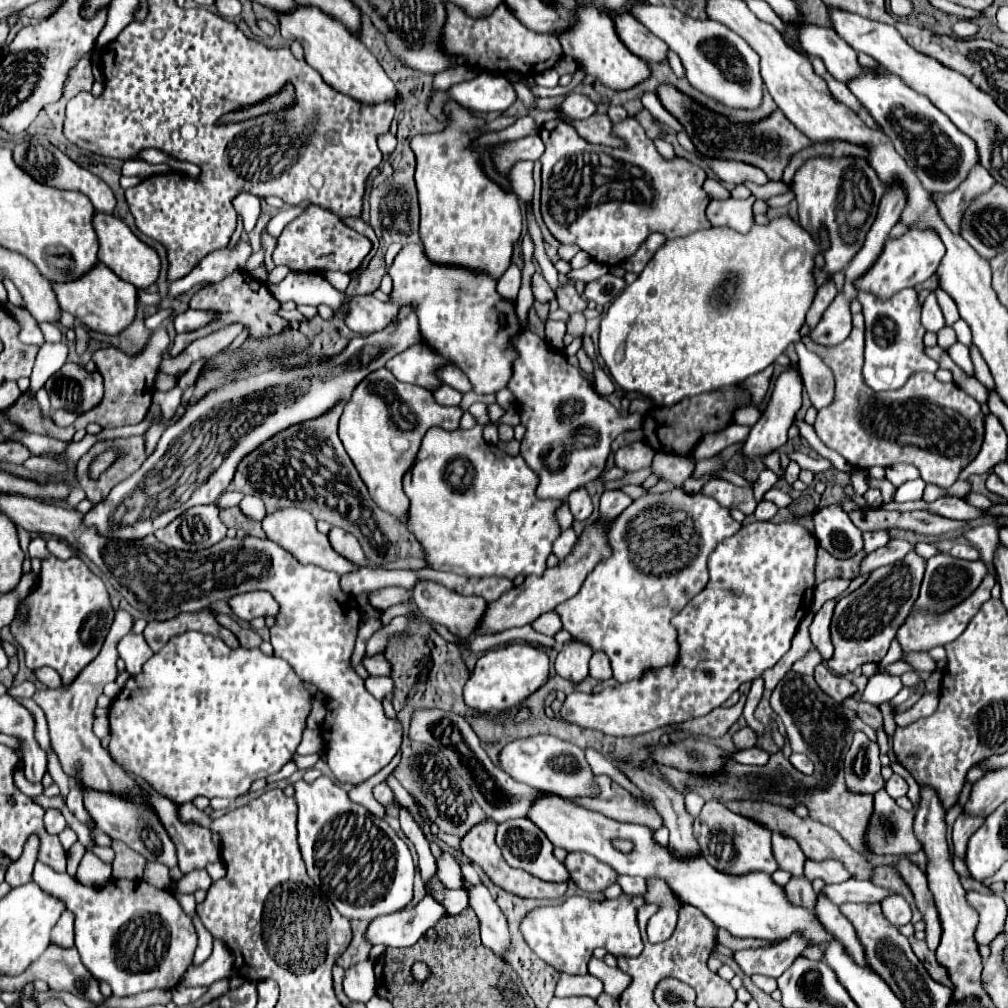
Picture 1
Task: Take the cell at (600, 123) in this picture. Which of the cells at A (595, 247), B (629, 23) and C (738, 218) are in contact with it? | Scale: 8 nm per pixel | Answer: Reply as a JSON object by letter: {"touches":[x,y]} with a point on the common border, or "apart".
{"A":{"touches":[594,142]},"B":"apart","C":"apart"}

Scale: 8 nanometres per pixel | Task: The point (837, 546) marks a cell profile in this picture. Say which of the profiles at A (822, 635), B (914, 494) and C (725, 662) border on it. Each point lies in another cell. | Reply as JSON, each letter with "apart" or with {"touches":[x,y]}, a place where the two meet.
{"A":"apart","B":"apart","C":{"touches":[815,538]}}

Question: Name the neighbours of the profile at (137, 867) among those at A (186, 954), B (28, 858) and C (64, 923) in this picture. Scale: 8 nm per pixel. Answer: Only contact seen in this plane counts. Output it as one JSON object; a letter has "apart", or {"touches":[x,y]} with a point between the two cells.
{"A":{"touches":[127,878]},"B":"apart","C":"apart"}

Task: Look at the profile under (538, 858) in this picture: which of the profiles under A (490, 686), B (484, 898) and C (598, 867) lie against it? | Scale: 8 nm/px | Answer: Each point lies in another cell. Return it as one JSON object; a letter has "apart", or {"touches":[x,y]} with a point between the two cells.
{"A":"apart","B":"apart","C":{"touches":[567,870]}}

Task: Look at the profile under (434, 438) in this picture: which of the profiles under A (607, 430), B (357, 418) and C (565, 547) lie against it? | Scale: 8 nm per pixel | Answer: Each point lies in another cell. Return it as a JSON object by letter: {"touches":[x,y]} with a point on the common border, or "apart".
{"A":{"touches":[538,480]},"B":{"touches":[414,462]},"C":{"touches":[553,542]}}

